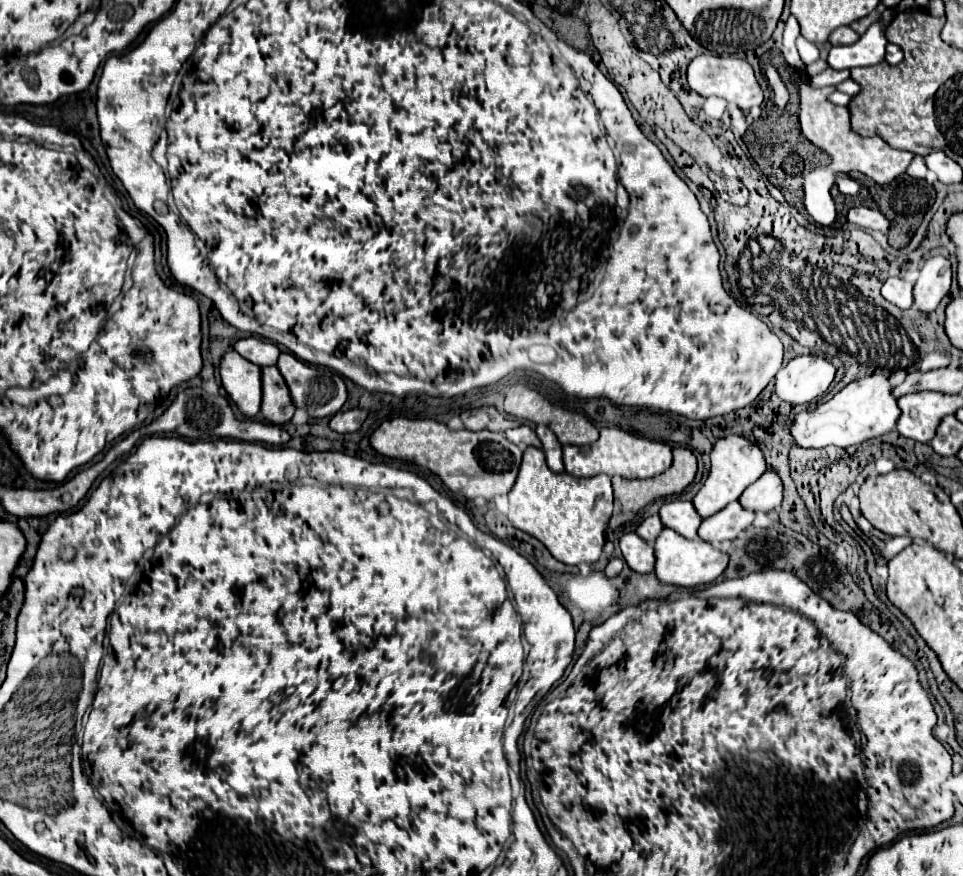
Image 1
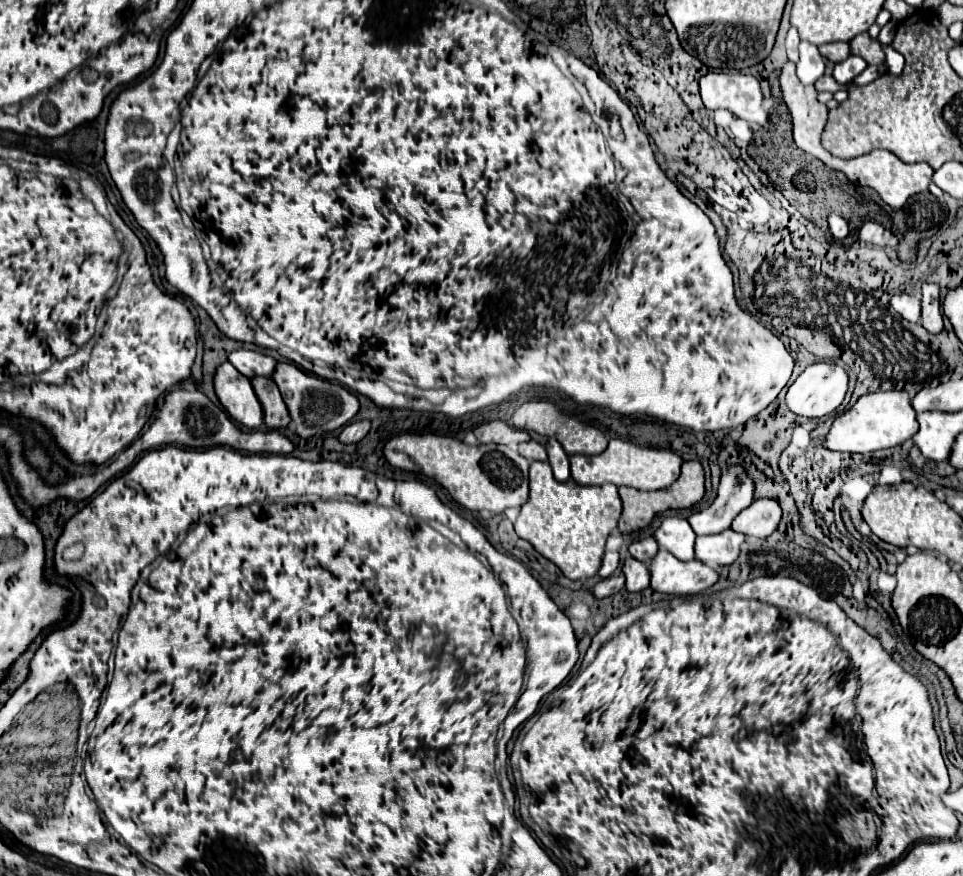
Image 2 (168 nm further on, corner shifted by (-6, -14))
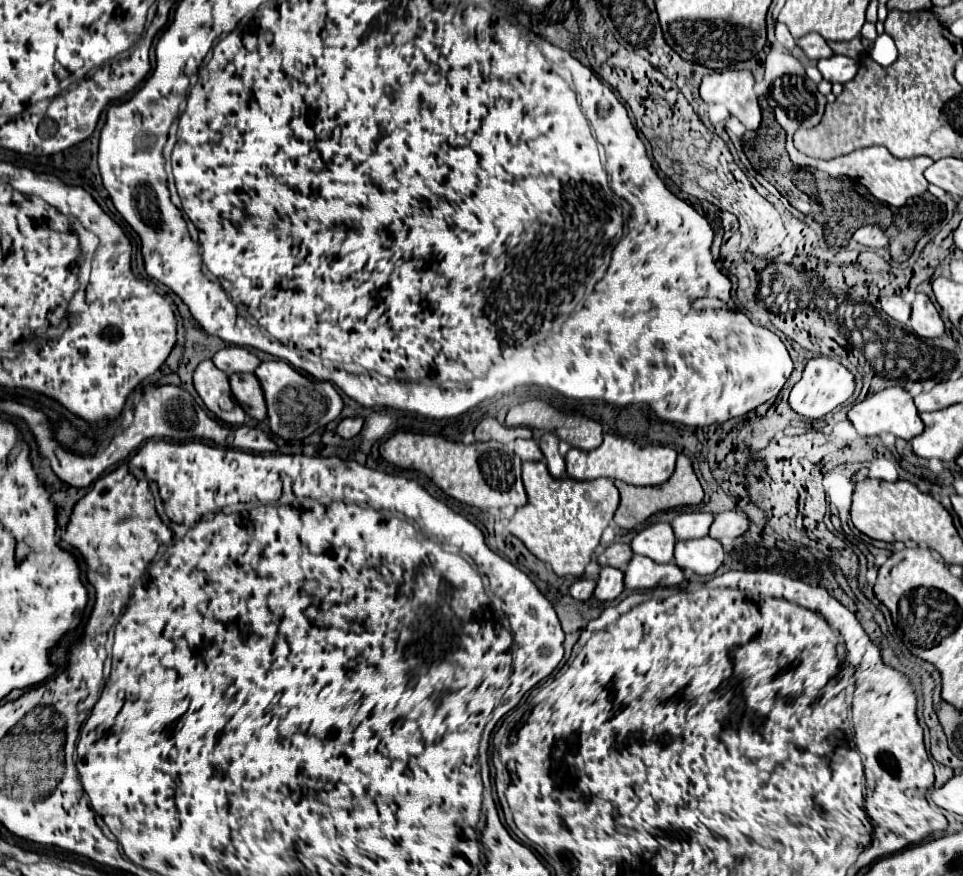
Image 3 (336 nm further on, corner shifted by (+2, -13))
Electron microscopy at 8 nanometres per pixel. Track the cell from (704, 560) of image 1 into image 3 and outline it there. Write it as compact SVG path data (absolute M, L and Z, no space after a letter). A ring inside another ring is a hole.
M633 555L625 569L625 589L653 589L653 587L675 587L685 581L683 569L675 563L655 563L649 557Z

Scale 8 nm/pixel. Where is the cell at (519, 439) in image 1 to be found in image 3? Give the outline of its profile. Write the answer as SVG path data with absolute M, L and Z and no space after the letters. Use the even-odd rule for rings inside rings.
M517 439L515 441L515 453L523 459L523 461L541 461L543 453L537 447L537 443L533 439L525 441L525 439Z

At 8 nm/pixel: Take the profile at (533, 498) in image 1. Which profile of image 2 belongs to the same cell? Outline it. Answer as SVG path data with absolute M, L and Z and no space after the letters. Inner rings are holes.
M533 462L529 472L529 500L521 506L521 514L515 520L515 532L519 538L533 544L533 548L551 560L569 580L591 578L598 573L603 558L603 550L611 530L618 525L621 516L621 498L617 486L603 484L603 486L581 486L575 480L557 482L553 478L549 462Z

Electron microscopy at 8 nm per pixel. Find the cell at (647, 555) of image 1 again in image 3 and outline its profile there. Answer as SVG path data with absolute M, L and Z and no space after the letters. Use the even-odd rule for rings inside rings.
M603 567L601 575L597 579L595 597L599 601L615 601L623 593L623 589L625 589L623 571L621 569L613 569L613 567Z

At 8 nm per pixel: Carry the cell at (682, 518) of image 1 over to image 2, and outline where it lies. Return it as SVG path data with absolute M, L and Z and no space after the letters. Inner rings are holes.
M669 516L661 522L661 526L653 532L655 542L661 550L671 552L677 560L693 560L693 544L695 544L695 532L691 530L689 522L685 518Z

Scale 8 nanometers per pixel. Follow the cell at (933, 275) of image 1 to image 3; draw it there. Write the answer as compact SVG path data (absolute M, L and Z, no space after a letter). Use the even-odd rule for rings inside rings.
M917 293L913 301L911 327L921 337L941 337L945 333L939 311L935 309L935 305L931 303L931 299L925 293Z

